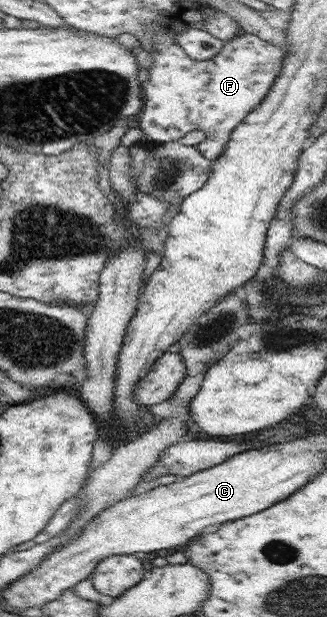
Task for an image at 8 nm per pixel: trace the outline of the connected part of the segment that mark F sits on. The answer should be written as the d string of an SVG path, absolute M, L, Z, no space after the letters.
M161 26L159 30L153 29L155 32L151 32L153 39L151 56L155 62L149 69L149 79L141 84L142 90L145 90L145 103L135 118L135 124L143 131L144 136L155 143L179 141L188 132L202 130L205 132L205 139L197 147L205 158L214 162L225 150L233 129L263 102L267 92L271 90L273 82L280 76L287 50L254 34L240 31L240 34L225 43L212 59L193 60L185 54L178 43L173 42L169 34L164 34L165 30Z

